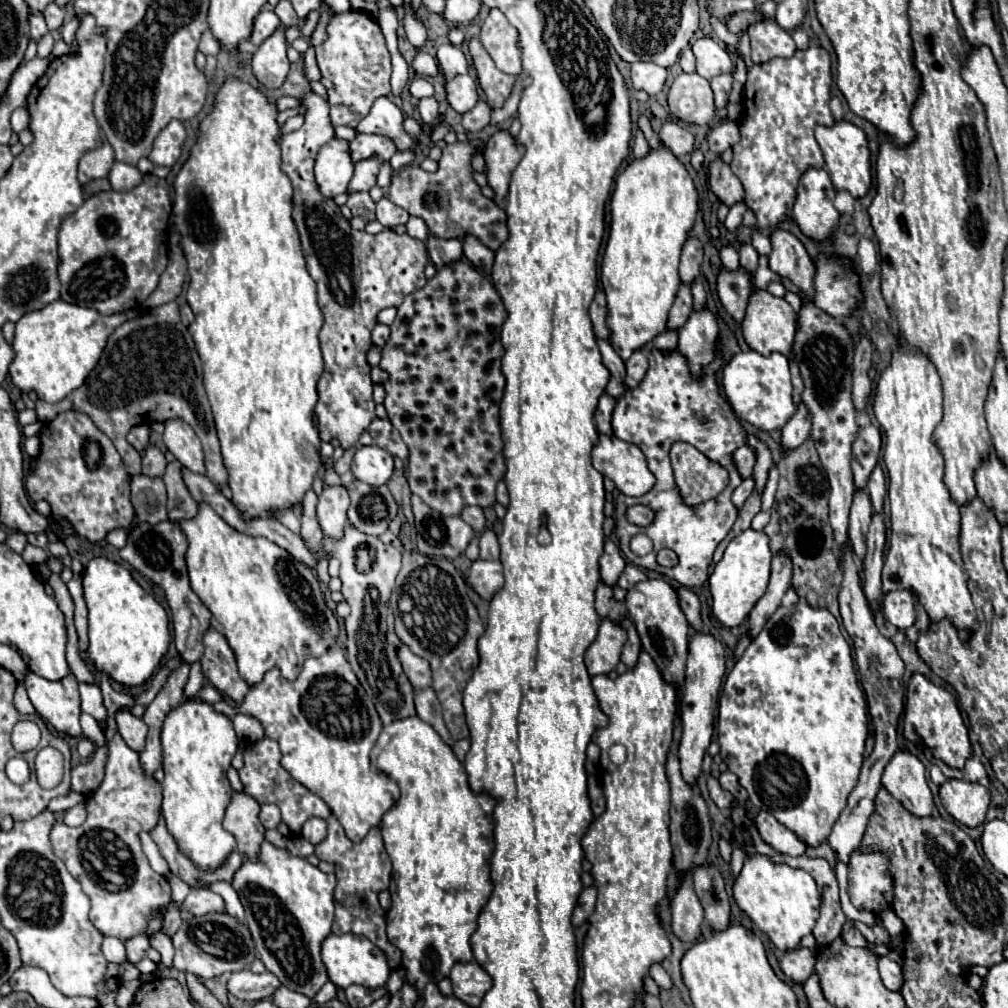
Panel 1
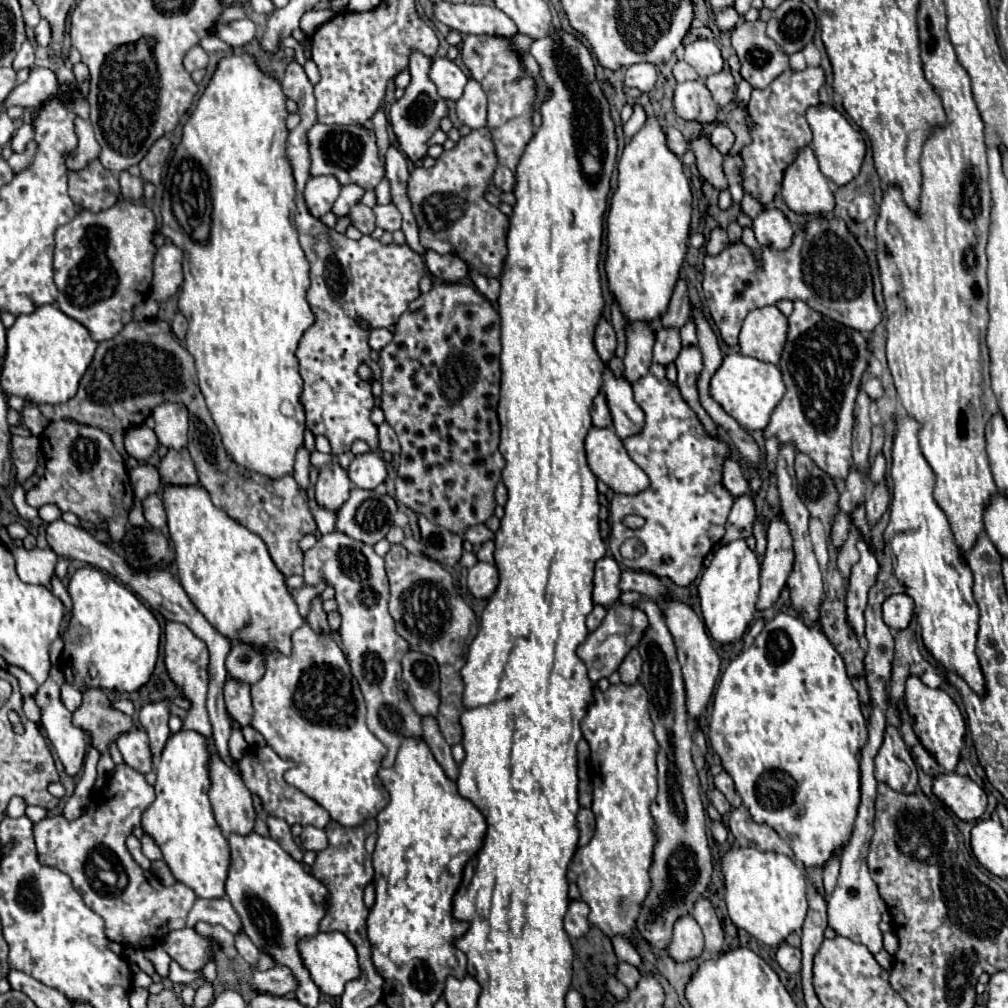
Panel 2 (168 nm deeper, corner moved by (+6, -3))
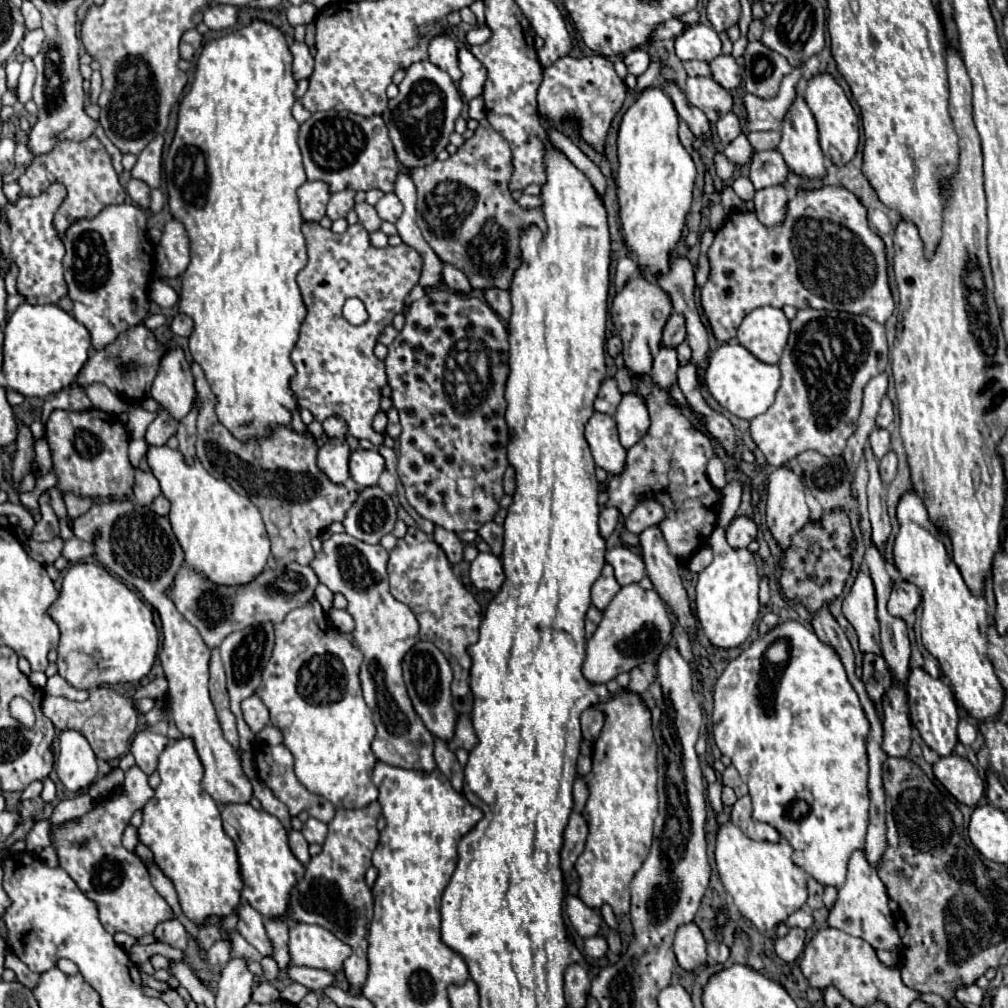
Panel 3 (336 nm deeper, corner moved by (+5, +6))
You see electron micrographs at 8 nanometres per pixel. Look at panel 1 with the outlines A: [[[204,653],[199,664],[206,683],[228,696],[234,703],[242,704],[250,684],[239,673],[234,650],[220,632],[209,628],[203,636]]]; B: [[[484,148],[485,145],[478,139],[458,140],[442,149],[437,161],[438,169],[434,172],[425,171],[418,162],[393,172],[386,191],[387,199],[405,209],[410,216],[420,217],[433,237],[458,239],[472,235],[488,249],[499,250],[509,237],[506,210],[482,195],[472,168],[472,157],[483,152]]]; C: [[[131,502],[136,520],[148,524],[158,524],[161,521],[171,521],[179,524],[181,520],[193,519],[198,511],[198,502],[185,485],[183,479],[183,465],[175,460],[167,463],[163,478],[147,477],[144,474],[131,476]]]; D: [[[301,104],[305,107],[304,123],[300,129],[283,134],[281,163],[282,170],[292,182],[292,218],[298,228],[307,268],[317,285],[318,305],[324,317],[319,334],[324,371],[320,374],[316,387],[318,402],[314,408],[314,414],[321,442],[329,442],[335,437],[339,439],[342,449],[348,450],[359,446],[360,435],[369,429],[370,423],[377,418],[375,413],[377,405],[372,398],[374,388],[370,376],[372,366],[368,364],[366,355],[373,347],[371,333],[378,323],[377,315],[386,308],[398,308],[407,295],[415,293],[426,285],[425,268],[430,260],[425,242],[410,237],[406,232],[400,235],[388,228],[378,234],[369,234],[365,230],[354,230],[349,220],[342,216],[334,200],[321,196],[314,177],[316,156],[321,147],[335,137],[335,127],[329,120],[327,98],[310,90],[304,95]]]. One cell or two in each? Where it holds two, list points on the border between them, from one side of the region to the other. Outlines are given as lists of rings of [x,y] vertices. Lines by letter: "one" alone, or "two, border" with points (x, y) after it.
A: one
B: one
C: two, border (163, 478), (166, 490), (167, 519)
D: one

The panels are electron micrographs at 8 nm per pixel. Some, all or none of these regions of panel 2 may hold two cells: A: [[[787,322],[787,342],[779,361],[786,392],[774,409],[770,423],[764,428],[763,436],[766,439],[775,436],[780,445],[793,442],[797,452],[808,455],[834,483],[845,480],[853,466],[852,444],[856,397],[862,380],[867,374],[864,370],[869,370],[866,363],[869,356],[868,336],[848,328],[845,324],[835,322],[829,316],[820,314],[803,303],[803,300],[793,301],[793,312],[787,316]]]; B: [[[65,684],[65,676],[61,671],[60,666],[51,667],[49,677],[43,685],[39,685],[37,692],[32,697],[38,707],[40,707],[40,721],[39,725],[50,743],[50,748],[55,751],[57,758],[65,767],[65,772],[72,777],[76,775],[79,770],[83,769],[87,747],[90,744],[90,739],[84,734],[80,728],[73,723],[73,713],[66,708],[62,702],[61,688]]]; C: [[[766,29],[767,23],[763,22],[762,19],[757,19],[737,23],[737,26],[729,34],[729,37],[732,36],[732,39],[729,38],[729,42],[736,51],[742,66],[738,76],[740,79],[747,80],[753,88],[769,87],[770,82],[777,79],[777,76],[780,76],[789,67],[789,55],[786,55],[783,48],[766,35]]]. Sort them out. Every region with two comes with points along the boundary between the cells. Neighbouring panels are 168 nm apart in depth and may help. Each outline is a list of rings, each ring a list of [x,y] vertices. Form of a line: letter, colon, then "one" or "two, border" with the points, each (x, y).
A: one
B: one
C: one

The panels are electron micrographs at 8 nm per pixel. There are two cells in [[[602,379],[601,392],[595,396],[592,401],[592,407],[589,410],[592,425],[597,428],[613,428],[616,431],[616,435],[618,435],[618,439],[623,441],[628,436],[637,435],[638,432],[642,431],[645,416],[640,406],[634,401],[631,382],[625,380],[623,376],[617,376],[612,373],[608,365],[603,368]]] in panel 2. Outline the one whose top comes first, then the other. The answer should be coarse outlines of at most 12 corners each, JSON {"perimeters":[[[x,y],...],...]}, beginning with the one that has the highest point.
{"perimeters":[[[603,368],[606,396],[618,439],[642,431],[645,416],[631,382]],[[598,393],[590,408],[592,425],[613,428],[604,393]]]}

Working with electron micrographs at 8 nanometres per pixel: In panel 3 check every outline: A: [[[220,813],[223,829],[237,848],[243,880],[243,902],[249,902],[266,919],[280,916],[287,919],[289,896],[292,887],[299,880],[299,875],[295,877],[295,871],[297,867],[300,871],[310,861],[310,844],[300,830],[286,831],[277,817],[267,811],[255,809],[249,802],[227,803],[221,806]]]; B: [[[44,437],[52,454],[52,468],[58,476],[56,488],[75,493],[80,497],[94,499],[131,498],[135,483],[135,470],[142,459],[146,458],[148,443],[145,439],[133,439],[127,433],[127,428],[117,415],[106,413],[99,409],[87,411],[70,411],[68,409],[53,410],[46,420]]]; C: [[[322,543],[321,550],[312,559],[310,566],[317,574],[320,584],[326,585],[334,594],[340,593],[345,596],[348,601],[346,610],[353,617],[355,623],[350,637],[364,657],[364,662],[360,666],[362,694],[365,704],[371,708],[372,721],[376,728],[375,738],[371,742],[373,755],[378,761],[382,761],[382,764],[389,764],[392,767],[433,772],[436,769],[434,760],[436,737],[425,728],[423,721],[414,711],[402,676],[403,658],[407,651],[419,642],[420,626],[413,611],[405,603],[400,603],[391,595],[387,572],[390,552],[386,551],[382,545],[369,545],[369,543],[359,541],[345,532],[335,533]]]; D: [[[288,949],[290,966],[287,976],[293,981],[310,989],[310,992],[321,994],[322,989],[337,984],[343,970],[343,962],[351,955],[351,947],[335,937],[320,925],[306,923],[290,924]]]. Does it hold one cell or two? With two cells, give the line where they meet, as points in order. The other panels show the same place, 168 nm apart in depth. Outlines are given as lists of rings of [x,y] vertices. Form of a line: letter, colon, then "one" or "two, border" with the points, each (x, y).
A: two, border (288, 832), (288, 847), (302, 866)
B: two, border (130, 438), (127, 444), (127, 455), (135, 468)
C: one
D: two, border (290, 965), (296, 964), (299, 966), (322, 968), (339, 975)

